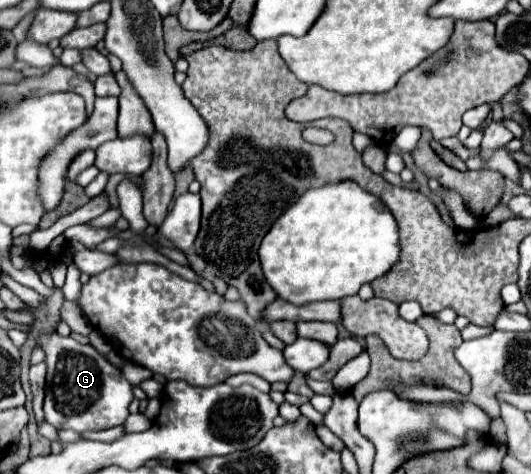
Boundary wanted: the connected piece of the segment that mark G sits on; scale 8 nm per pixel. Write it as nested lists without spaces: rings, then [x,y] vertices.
[[[58,333],[42,335],[40,347],[46,353],[46,365],[48,365],[46,399],[44,399],[44,417],[48,423],[52,423],[56,429],[72,429],[76,433],[82,433],[88,429],[96,431],[96,429],[118,427],[126,421],[128,405],[134,399],[134,395],[132,395],[132,385],[128,383],[128,379],[122,375],[120,369],[110,365],[108,359],[102,357],[92,345],[80,345],[72,337],[60,337]]]

